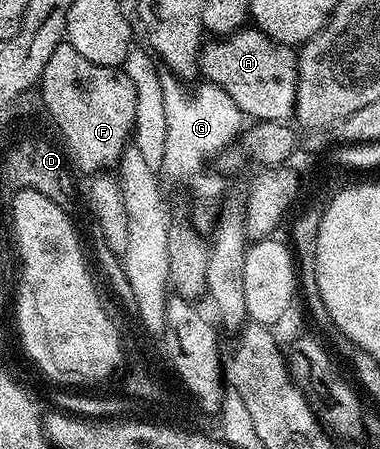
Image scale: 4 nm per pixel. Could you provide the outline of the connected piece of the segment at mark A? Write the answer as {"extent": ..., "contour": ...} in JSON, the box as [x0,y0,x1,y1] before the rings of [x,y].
{"extent":[199,27,297,123],"contour":[[[256,27],[238,29],[224,39],[206,40],[201,50],[199,69],[206,82],[227,91],[239,111],[254,122],[285,123],[294,116],[297,103],[297,53]]]}

